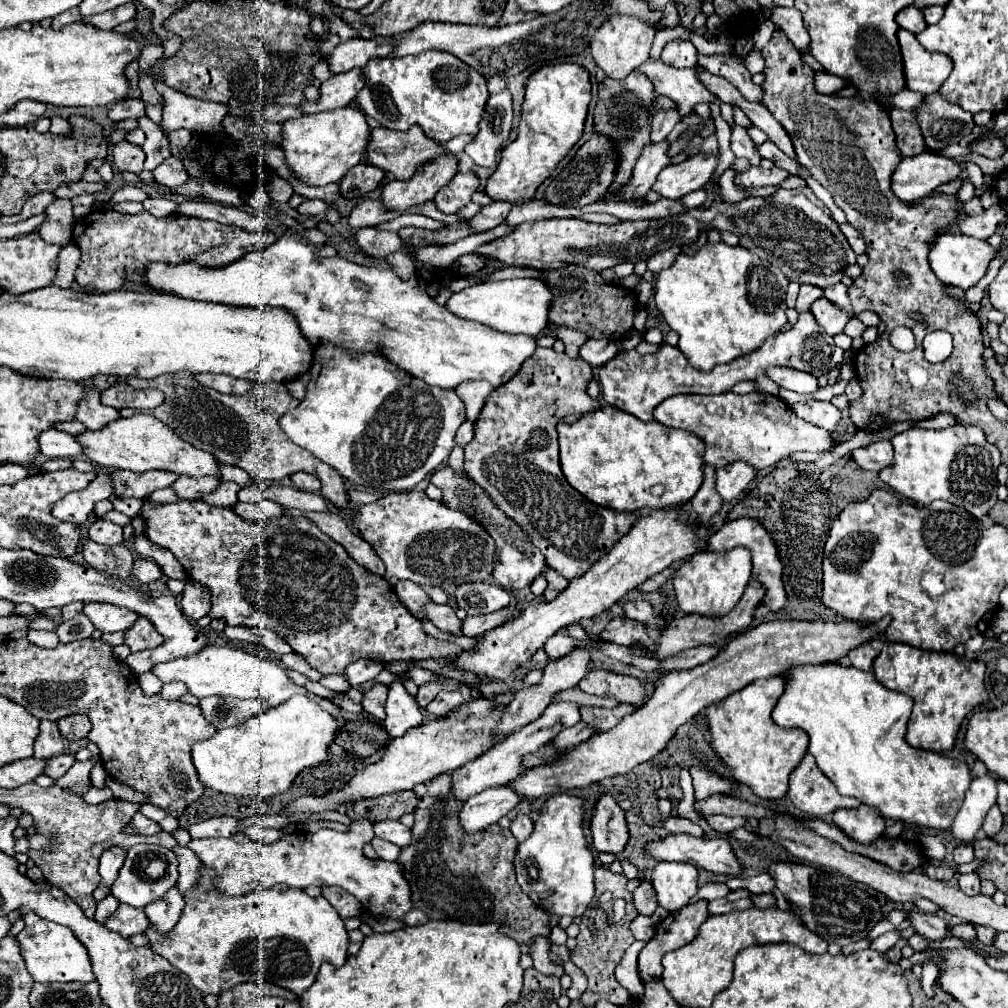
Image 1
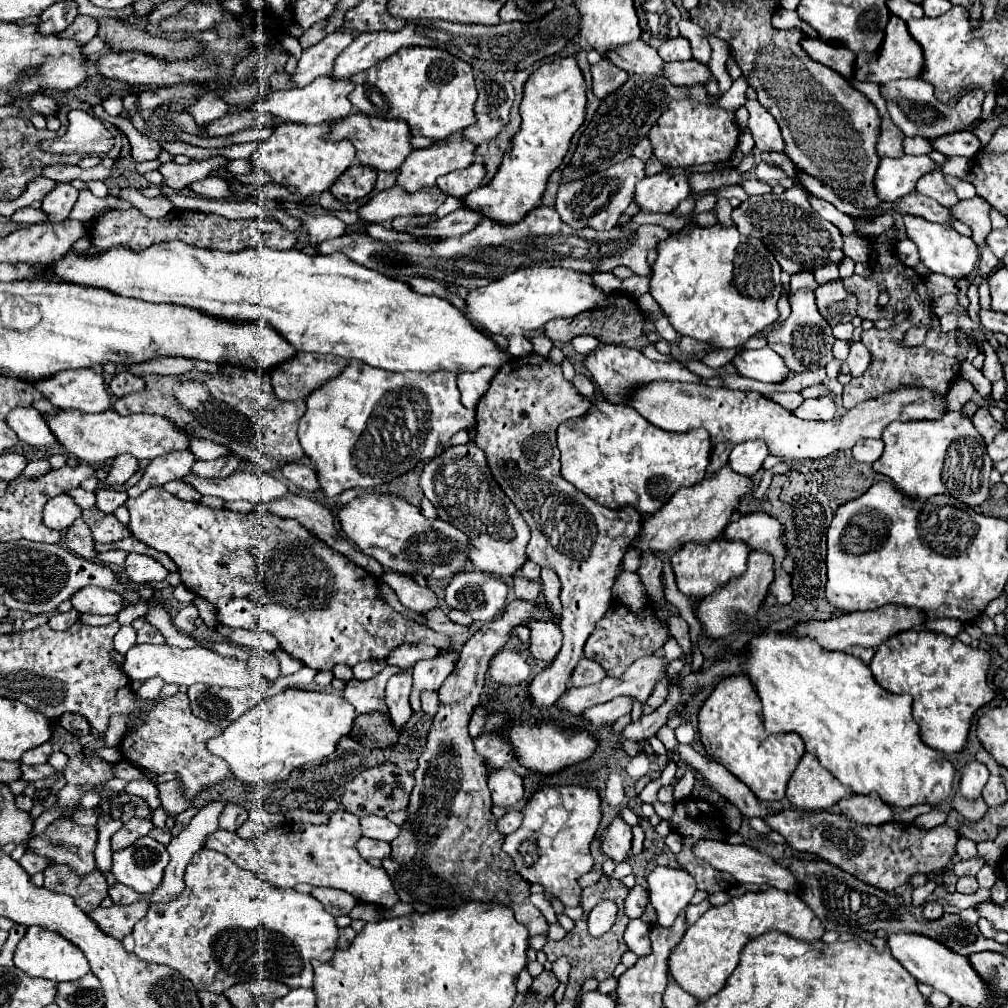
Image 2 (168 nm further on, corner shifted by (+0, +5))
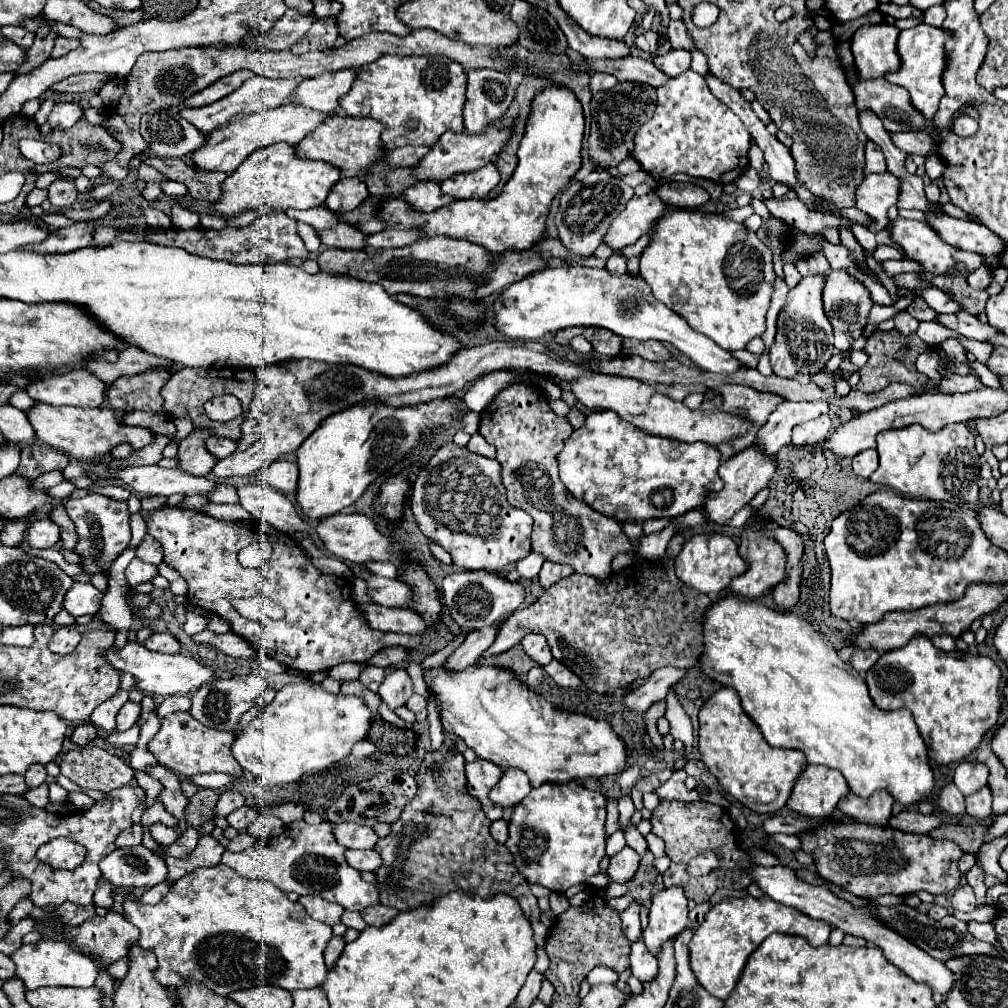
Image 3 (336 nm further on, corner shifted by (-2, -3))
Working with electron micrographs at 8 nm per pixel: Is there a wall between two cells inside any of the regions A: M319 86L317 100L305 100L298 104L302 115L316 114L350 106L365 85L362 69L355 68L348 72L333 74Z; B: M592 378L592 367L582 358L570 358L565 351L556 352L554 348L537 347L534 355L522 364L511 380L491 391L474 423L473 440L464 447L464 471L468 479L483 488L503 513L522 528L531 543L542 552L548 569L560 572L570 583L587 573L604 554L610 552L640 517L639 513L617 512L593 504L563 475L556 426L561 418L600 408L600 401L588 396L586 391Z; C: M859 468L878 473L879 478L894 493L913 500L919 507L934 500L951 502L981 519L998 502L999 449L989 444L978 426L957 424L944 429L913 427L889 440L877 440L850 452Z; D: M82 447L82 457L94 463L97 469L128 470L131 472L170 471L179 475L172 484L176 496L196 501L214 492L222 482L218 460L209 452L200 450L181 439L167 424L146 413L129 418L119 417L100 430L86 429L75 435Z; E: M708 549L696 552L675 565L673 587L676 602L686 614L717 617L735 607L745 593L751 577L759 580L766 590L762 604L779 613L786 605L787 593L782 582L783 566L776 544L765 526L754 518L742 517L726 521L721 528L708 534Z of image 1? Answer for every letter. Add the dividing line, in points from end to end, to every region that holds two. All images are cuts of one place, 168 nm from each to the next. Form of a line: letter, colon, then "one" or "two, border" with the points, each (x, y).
A: one
B: one
C: two, border (890, 441), (893, 451), (892, 460), (877, 472)
D: two, border (179, 475), (186, 474), (199, 477), (201, 475), (216, 475), (219, 477)
E: two, border (707, 549), (725, 551), (737, 546), (745, 547), (751, 555), (752, 576)

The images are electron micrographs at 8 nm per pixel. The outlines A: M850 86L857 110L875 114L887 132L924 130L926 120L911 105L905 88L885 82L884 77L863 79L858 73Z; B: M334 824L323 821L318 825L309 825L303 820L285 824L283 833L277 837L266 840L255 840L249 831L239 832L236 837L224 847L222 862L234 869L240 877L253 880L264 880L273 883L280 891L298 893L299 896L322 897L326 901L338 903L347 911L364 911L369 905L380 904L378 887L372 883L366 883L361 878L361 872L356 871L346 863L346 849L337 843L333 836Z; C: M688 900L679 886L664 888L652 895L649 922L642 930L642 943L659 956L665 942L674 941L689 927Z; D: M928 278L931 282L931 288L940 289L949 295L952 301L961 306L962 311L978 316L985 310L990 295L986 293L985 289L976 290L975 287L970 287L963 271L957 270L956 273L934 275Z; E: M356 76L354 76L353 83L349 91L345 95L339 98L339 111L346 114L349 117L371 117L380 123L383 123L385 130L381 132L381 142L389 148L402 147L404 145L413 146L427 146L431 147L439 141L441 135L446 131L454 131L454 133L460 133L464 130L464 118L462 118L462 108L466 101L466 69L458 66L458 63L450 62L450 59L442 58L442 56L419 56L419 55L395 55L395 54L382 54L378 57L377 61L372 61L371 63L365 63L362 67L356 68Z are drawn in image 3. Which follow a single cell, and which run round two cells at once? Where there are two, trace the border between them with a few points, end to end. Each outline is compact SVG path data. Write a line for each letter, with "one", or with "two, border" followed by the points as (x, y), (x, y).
A: one
B: two, border (256, 840), (252, 845), (243, 850), (224, 850)
C: one
D: one
E: one

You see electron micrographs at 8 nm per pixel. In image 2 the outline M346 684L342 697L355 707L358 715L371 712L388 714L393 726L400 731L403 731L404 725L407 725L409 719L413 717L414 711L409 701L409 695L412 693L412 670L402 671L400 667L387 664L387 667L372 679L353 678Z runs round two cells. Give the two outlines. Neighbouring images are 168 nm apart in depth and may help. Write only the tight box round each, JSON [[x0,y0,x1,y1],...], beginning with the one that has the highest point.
[[342,664,401,715],[385,670,414,731]]

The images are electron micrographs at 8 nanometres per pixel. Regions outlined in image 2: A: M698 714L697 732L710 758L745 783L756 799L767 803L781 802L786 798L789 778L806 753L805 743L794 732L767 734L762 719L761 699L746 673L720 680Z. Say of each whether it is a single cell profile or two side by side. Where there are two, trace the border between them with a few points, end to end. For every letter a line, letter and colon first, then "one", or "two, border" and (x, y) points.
A: one

